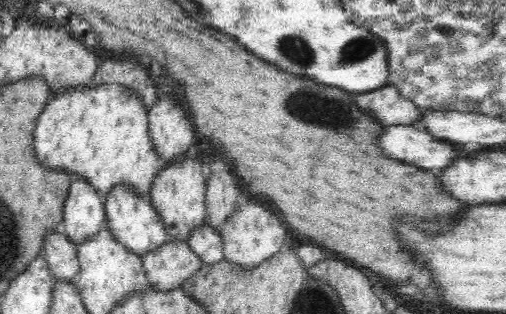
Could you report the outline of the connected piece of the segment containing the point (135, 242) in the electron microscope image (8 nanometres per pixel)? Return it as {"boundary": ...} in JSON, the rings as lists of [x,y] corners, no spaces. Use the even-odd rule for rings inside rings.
{"boundary":[[[118,184],[113,187],[106,195],[104,203],[104,213],[106,226],[115,235],[117,242],[132,251],[139,257],[145,256],[145,253],[160,247],[167,240],[169,235],[165,232],[165,227],[160,219],[160,214],[153,209],[148,198],[143,198],[136,194],[128,184]]]}

